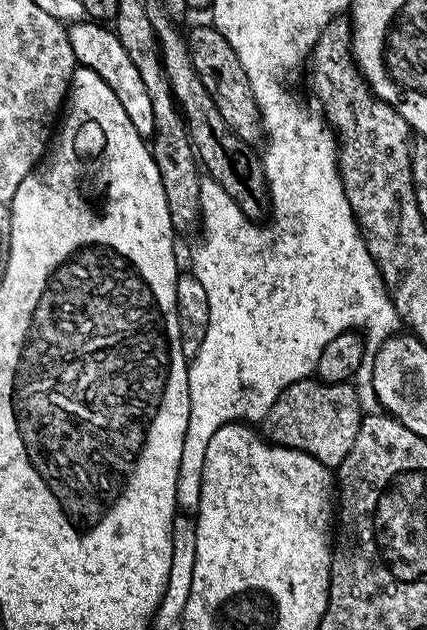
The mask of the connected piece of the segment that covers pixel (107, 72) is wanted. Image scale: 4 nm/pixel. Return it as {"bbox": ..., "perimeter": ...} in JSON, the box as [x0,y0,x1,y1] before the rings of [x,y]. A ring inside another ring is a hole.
{"bbox":[67,18,154,138],"perimeter":[[[84,18],[67,28],[67,37],[73,46],[76,61],[86,71],[94,72],[105,87],[117,94],[117,102],[121,102],[129,122],[133,122],[133,130],[137,130],[137,134],[145,138],[154,136],[153,105],[149,93],[145,91],[145,85],[141,82],[141,74],[137,74],[137,66],[129,62],[129,54],[125,54],[125,46],[121,46],[114,31],[106,23]]]}

